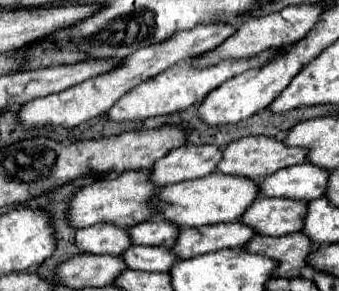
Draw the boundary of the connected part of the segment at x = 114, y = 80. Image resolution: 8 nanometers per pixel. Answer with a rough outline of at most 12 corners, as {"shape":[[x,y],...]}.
{"shape":[[197,24],[117,72],[23,104],[19,124],[75,128],[141,80],[213,50],[237,28]]}

